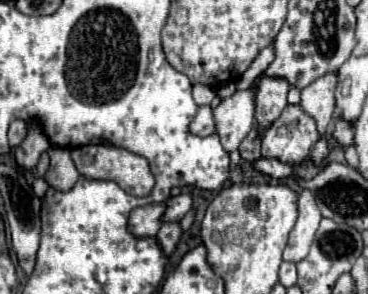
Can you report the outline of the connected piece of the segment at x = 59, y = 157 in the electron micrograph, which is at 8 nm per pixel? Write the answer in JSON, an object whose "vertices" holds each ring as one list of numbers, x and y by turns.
{"vertices":[[50,147,48,155,50,155,50,169,44,175,46,183,58,191,72,189,74,183,80,179,80,173,76,171,76,165,70,157,70,151,60,149,60,147]]}

